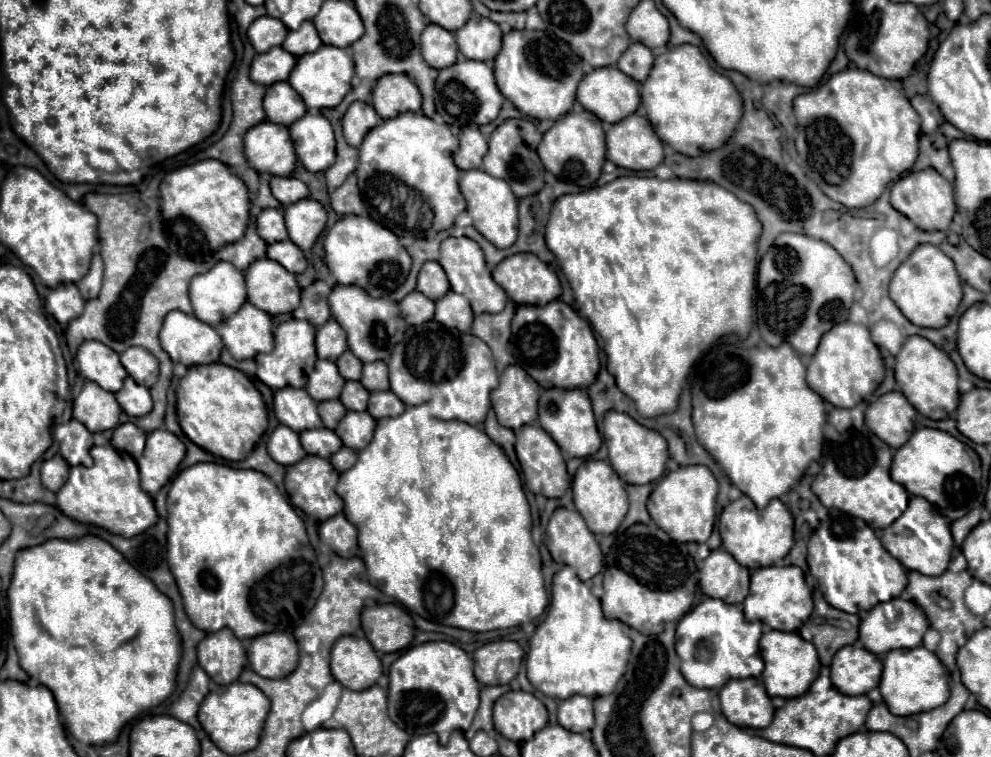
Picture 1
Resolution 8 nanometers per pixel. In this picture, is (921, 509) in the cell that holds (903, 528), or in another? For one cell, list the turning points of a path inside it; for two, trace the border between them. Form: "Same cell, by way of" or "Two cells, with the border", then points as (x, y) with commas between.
Same cell, by way of (898, 525)

